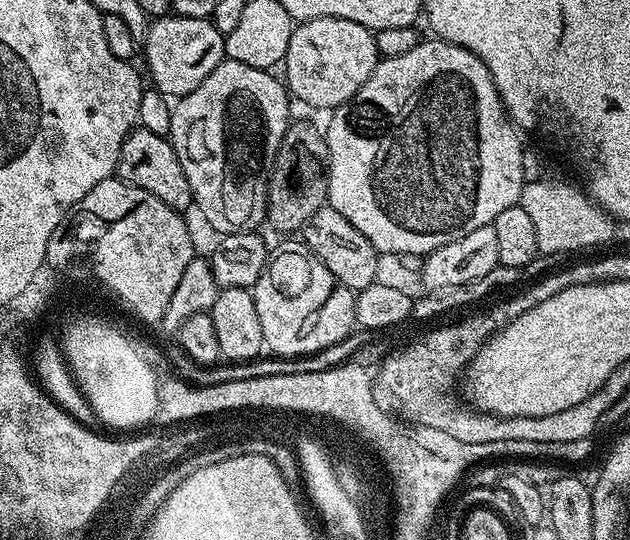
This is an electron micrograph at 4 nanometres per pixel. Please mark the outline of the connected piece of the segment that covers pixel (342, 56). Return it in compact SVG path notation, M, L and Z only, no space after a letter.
M314 18L297 23L290 34L290 42L282 61L283 79L286 87L293 97L296 96L304 104L312 108L325 108L331 110L339 104L344 104L356 91L370 78L376 69L378 53L376 38L370 28L358 26L358 22L350 22L346 18Z

